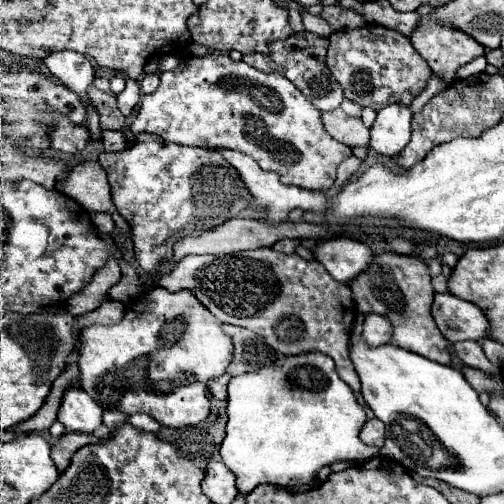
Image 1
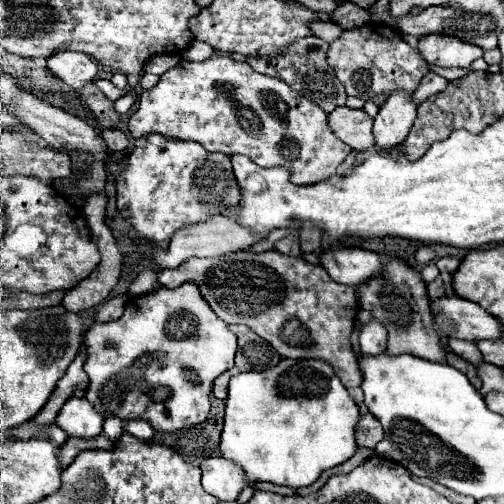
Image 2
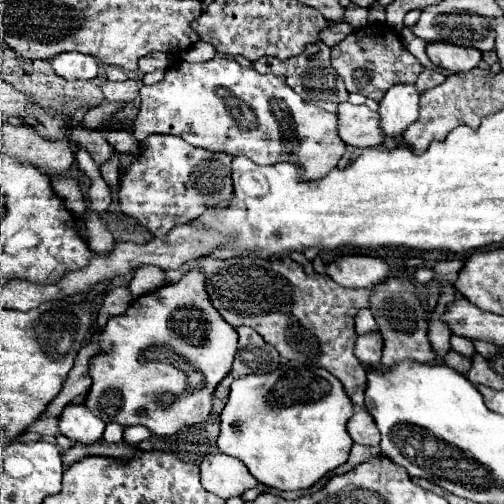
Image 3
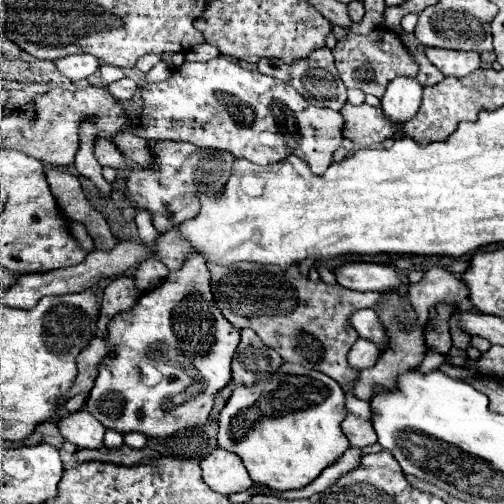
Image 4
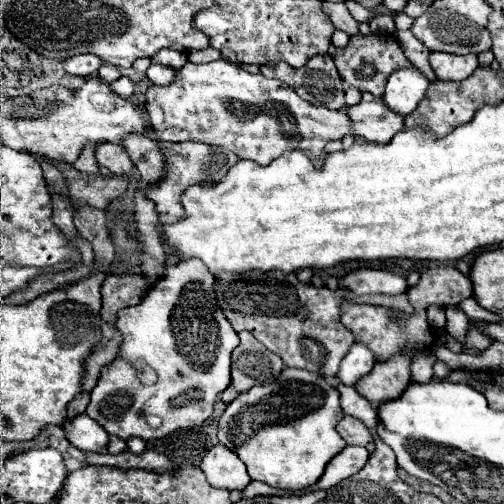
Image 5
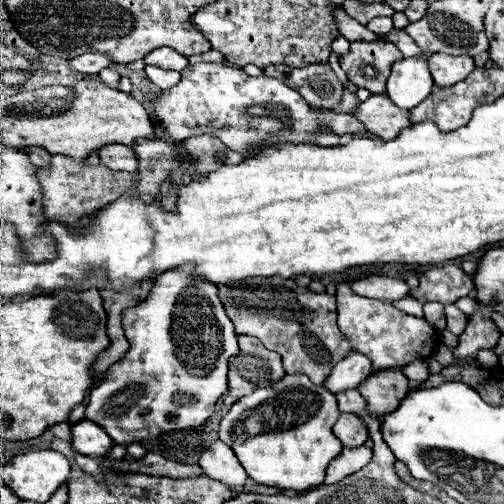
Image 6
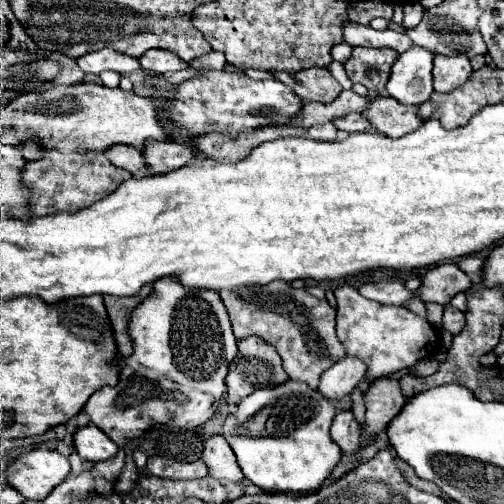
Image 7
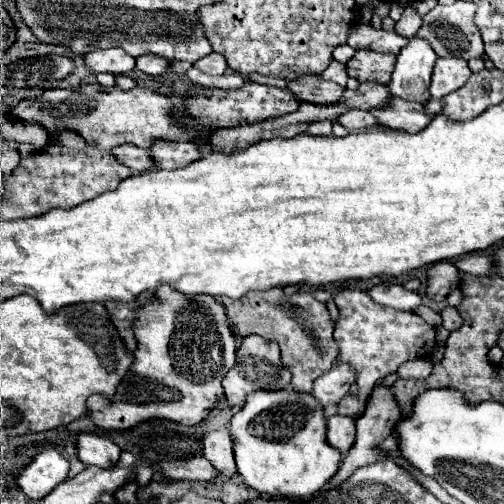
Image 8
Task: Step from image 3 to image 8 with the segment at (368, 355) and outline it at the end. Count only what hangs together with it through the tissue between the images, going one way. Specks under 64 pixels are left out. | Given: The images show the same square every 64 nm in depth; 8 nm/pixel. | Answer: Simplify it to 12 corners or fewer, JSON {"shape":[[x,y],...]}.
{"shape":[[334,364],[314,382],[310,394],[322,408],[350,392],[356,374]]}

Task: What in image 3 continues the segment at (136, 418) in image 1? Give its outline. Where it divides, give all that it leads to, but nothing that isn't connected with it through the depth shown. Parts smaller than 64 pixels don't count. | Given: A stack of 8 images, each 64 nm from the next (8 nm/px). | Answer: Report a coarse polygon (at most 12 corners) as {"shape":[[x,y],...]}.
{"shape":[[130,426],[124,430],[124,442],[138,446],[152,434],[142,426]]}

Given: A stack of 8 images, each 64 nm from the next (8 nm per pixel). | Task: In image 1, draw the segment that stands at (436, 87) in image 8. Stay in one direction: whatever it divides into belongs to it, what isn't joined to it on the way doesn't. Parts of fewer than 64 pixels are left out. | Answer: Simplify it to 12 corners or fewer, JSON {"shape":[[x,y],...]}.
{"shape":[[420,24],[410,40],[448,84],[460,66],[484,54],[464,32]]}

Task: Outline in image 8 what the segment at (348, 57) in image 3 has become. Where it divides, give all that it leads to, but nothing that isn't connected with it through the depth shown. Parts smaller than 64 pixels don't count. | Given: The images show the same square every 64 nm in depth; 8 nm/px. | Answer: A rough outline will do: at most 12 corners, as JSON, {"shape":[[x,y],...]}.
{"shape":[[358,50],[346,64],[358,82],[388,84],[394,54]]}

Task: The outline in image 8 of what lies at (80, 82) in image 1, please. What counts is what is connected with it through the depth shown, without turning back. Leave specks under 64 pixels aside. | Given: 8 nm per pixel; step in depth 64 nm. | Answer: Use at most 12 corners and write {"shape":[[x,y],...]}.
{"shape":[[122,48],[86,54],[94,72],[128,74],[136,62]]}

